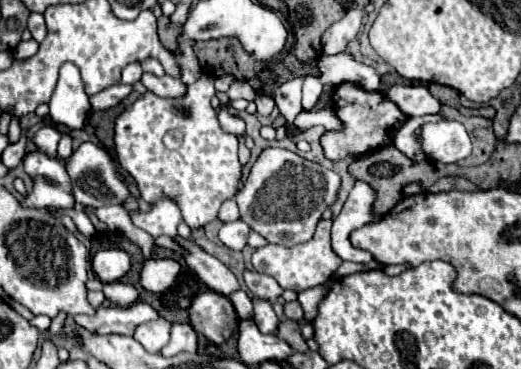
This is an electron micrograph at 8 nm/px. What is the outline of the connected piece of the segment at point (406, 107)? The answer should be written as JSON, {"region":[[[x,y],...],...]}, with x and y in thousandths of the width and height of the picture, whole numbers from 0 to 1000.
{"region":[[[754,230],[743,263],[762,279],[762,290],[781,317],[800,317],[816,306],[843,306],[846,279],[820,247],[816,230]]]}

